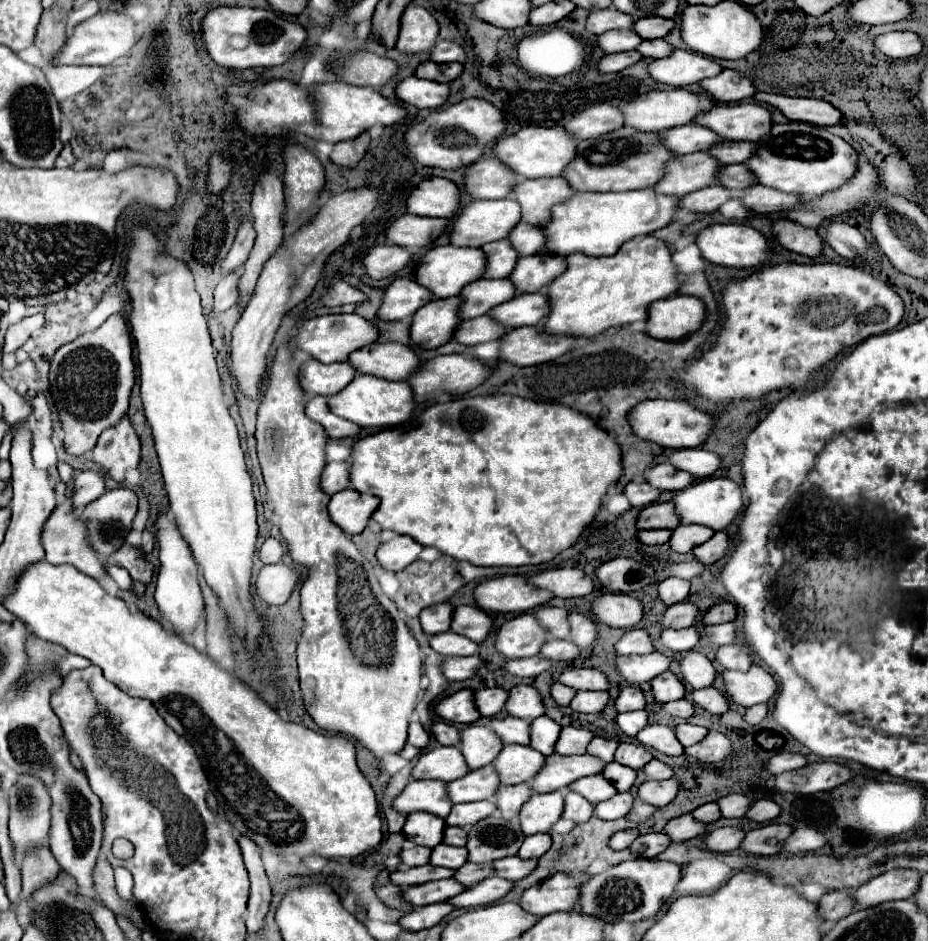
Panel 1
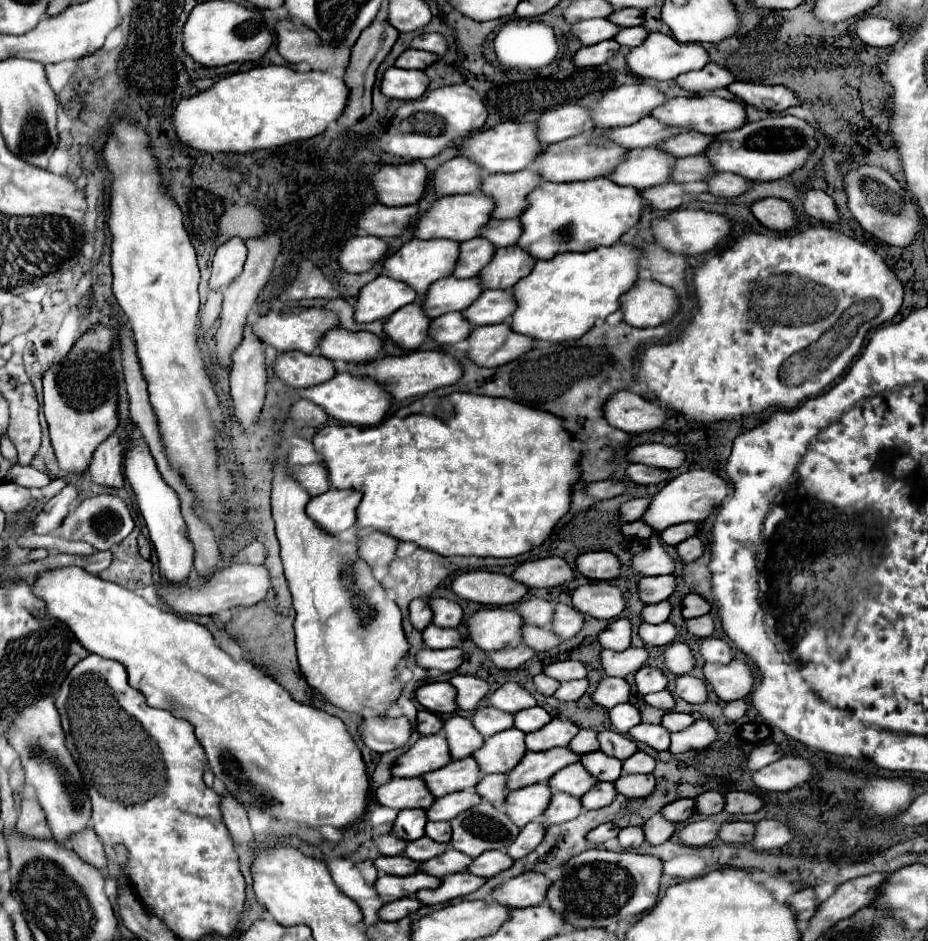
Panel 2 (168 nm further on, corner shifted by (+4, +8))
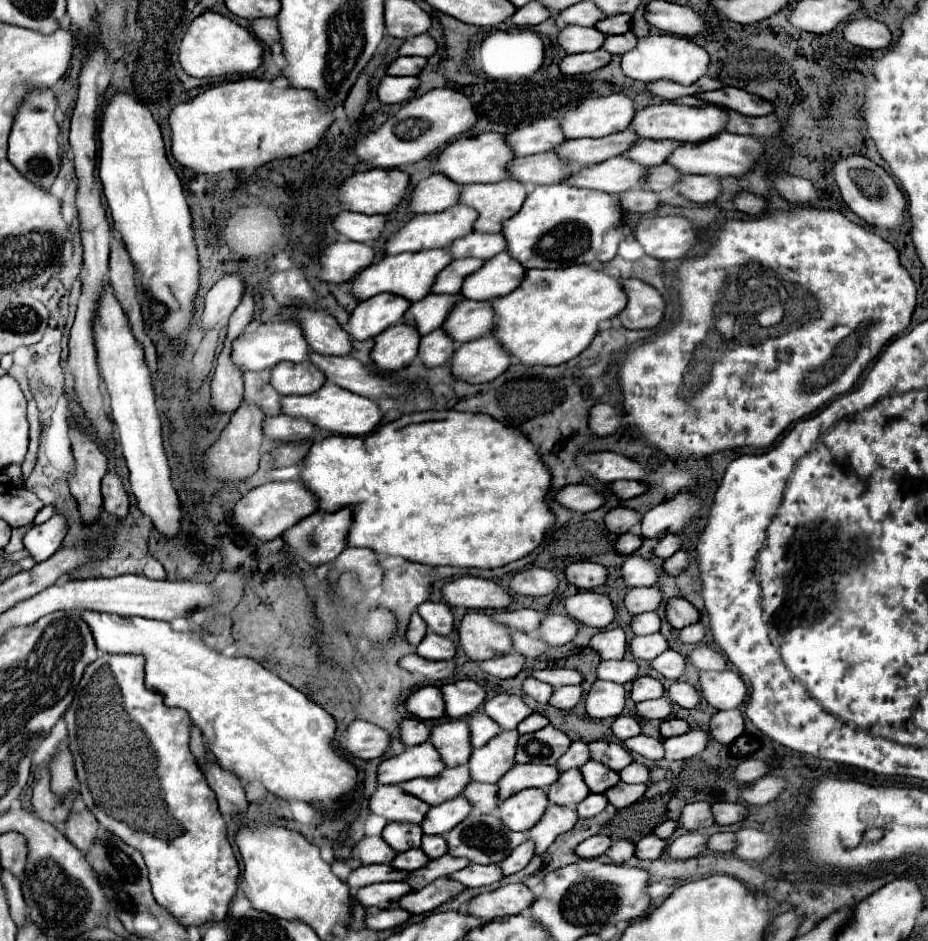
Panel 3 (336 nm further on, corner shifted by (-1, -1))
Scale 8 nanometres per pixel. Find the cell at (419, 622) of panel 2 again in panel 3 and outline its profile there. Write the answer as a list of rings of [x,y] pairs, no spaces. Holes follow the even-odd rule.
[[[414,612],[412,618],[410,618],[410,624],[408,624],[408,630],[406,630],[406,640],[408,640],[410,644],[414,644],[414,646],[420,644],[422,638],[426,636],[426,630],[428,630],[426,622],[420,618],[418,612]]]

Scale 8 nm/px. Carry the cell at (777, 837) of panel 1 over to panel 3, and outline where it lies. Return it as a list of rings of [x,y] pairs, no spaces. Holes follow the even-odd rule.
[[[714,834],[714,836],[708,838],[708,844],[706,844],[706,846],[708,846],[710,852],[726,854],[726,852],[730,852],[730,850],[736,846],[734,834]]]

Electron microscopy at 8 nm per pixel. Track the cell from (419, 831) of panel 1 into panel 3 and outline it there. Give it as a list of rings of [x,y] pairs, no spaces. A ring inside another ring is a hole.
[[[390,822],[382,830],[382,838],[388,840],[392,850],[396,852],[406,852],[410,848],[420,848],[420,838],[422,830],[418,824],[400,824],[400,822]]]

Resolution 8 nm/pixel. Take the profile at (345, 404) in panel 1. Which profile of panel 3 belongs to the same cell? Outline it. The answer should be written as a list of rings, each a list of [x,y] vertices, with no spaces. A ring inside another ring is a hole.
[[[324,384],[320,390],[316,390],[314,394],[306,394],[306,396],[282,396],[280,398],[280,408],[282,414],[292,416],[292,418],[304,418],[310,424],[314,424],[320,430],[328,430],[334,434],[344,434],[344,436],[364,436],[370,434],[378,428],[380,420],[382,420],[382,410],[380,406],[364,396],[352,394],[336,384]]]

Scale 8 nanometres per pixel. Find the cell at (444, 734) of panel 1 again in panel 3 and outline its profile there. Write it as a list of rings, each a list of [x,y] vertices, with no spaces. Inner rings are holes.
[[[404,718],[398,724],[398,730],[400,730],[400,740],[406,746],[414,746],[414,744],[426,742],[428,736],[430,736],[430,728],[418,718]]]

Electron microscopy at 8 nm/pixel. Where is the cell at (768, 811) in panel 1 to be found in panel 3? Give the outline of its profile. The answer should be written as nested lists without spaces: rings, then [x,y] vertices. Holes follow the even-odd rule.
[[[718,802],[718,804],[712,804],[712,814],[716,818],[716,824],[720,826],[726,826],[726,824],[734,824],[734,822],[740,822],[748,810],[744,804],[736,802],[736,804],[730,804],[730,802]]]

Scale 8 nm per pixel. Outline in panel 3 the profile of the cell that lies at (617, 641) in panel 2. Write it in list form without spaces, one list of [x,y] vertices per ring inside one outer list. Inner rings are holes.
[[[608,628],[600,630],[590,638],[588,644],[592,650],[596,650],[602,660],[620,660],[626,652],[626,636],[622,628]]]

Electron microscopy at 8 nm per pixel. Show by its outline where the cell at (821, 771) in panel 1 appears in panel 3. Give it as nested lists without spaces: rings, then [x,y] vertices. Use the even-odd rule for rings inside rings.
[[[764,776],[756,782],[752,782],[750,786],[746,786],[740,794],[744,804],[754,804],[754,806],[762,806],[772,802],[782,790],[784,790],[784,780],[776,778],[776,776]]]

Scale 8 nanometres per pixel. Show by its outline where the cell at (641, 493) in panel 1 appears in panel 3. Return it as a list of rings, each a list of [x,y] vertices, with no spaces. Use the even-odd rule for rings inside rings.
[[[570,484],[556,492],[554,502],[558,502],[560,506],[564,506],[568,510],[578,512],[578,514],[586,514],[592,510],[598,510],[604,504],[604,498],[592,486]]]

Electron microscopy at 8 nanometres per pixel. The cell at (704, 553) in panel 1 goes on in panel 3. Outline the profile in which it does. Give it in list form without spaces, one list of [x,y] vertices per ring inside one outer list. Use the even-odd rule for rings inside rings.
[[[678,550],[676,554],[672,554],[668,560],[664,560],[662,568],[668,576],[678,576],[684,568],[688,566],[688,552],[684,550]]]

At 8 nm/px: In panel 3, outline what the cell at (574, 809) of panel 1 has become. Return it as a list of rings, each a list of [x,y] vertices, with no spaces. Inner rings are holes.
[[[550,804],[540,818],[536,826],[526,830],[526,838],[534,842],[536,854],[544,854],[544,850],[556,840],[556,836],[572,830],[572,826],[578,822],[578,814],[574,808],[568,806],[556,806]]]

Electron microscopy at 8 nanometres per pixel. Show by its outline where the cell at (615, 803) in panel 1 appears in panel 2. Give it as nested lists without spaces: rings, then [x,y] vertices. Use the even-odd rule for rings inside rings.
[[[597,783],[591,791],[587,791],[581,797],[581,803],[585,809],[601,809],[603,805],[611,805],[611,801],[617,797],[613,783]]]

